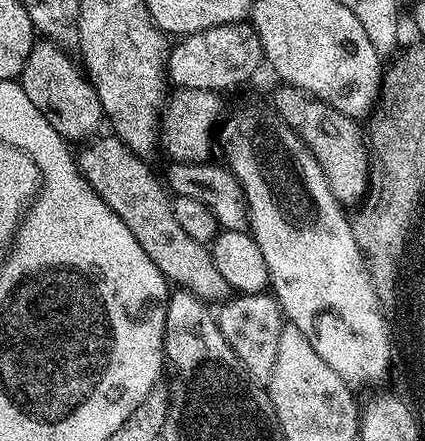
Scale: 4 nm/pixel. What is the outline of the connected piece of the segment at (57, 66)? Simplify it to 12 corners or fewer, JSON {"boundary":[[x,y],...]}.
{"boundary":[[33,42],[18,82],[63,139],[105,122],[83,66]]}

